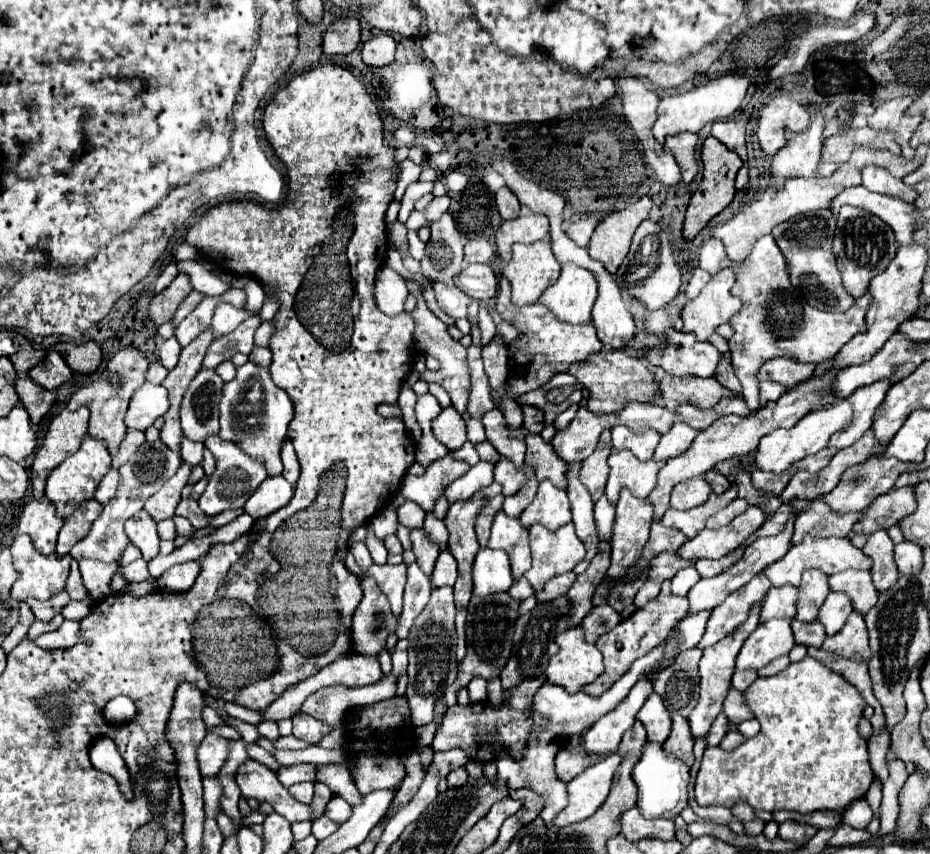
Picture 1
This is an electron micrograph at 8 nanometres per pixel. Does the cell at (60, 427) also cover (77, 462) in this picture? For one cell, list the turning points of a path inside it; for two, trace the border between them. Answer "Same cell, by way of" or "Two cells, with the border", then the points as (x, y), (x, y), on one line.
Two cells, with the border (45, 498), (45, 486), (48, 475), (66, 457), (78, 452), (82, 439), (88, 434)

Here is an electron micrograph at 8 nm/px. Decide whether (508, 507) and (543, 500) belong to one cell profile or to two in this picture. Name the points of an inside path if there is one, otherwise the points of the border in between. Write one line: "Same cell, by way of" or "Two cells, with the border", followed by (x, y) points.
Two cells, with the border (519, 517), (522, 511), (534, 500), (539, 482)

